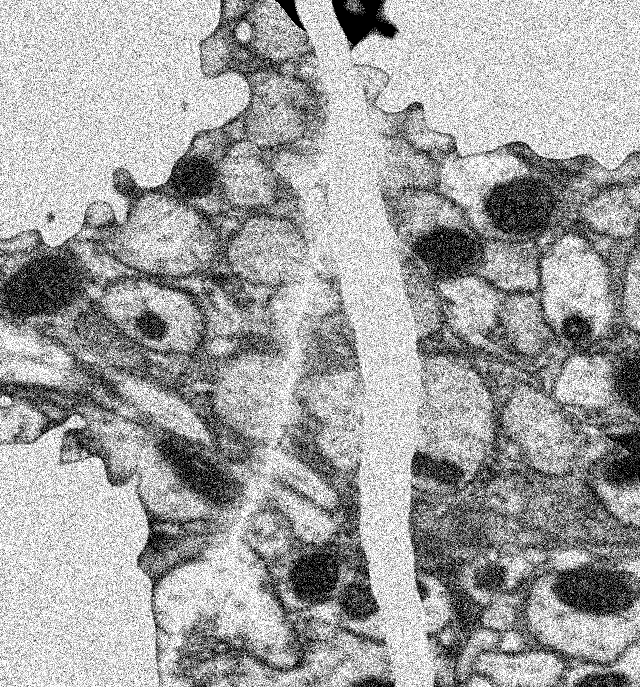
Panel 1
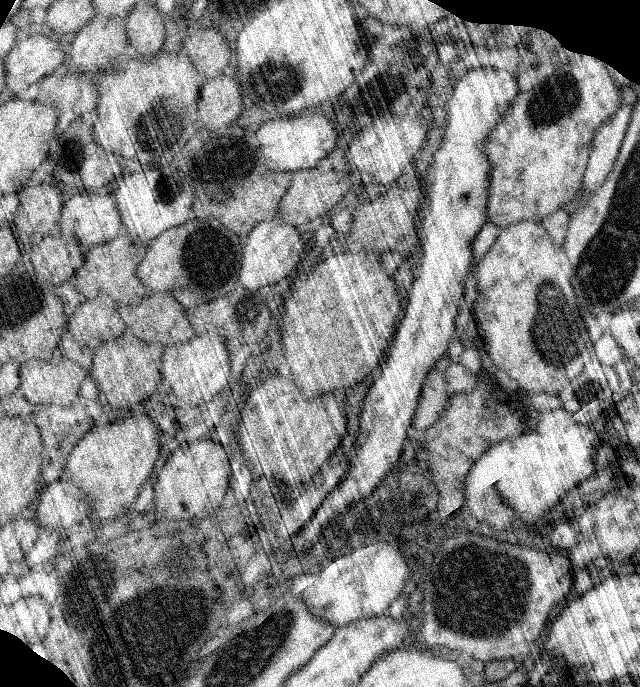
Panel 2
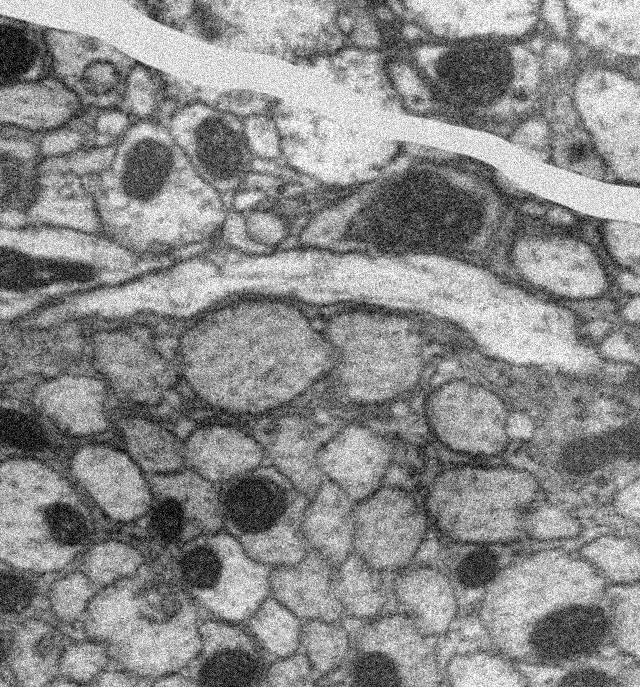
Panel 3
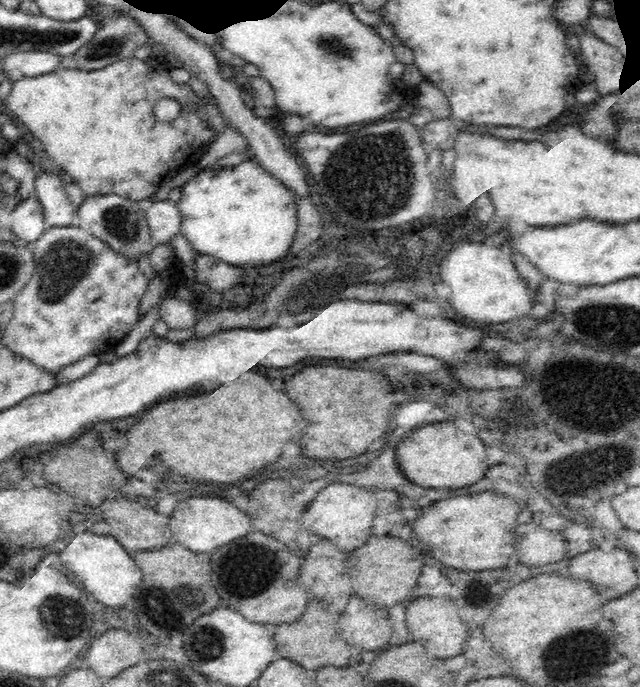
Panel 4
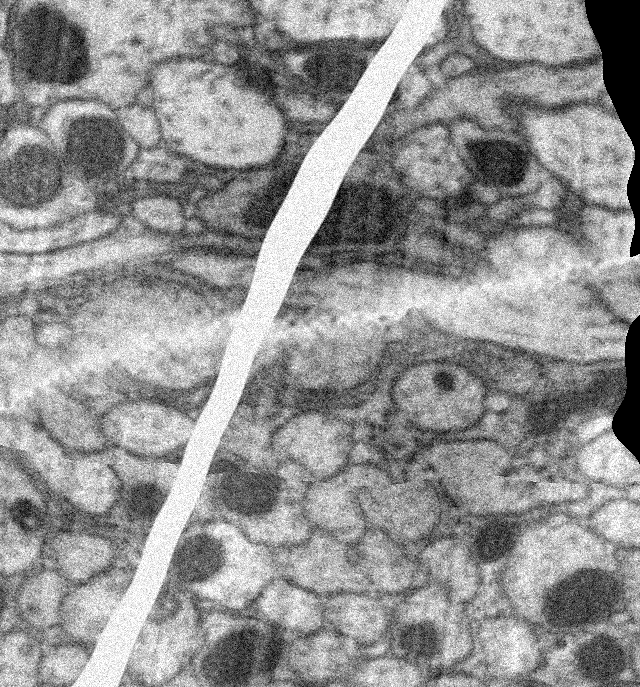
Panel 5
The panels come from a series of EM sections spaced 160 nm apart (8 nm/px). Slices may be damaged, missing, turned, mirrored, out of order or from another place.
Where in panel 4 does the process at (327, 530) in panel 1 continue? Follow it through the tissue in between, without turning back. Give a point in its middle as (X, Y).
(179, 313)

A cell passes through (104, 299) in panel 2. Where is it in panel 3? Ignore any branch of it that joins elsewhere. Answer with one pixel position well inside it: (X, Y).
(355, 585)

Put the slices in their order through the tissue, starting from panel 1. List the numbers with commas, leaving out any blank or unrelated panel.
1, 5, 3, 4, 2

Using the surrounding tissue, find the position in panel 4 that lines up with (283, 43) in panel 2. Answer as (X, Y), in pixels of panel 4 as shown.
(32, 641)

